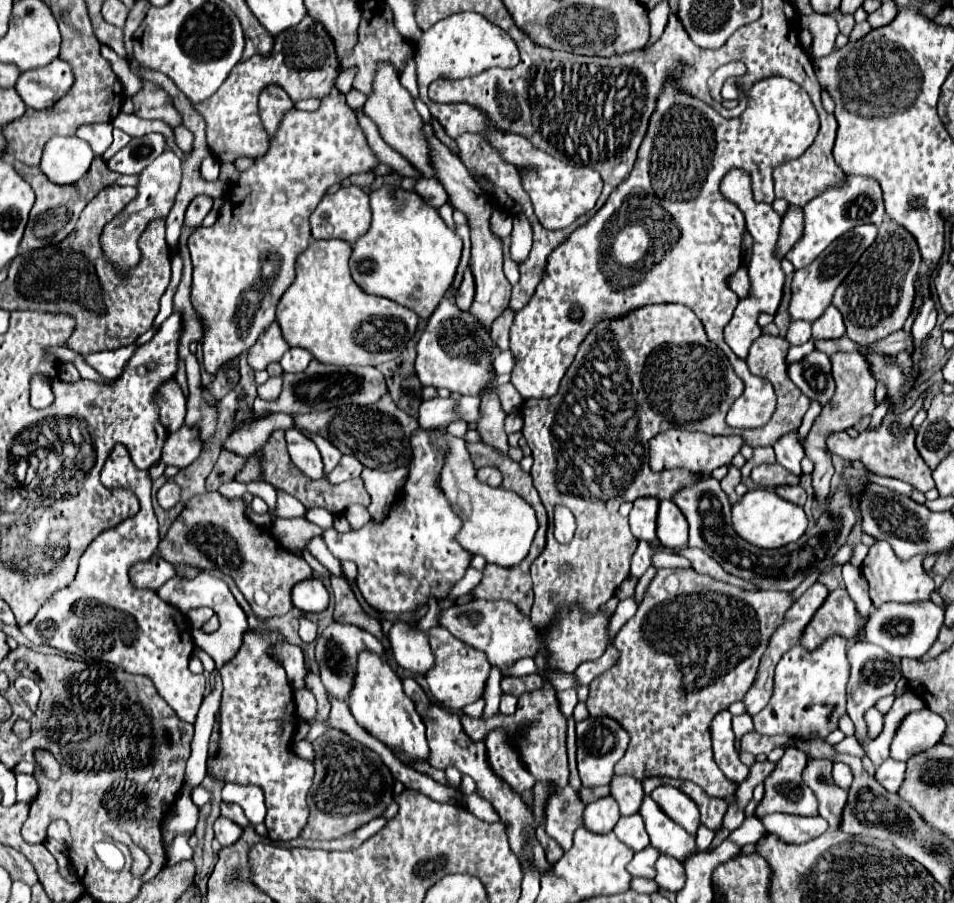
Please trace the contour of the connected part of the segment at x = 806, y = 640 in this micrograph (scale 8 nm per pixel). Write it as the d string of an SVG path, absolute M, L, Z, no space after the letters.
M835 589L827 595L823 607L819 607L819 611L807 623L799 641L803 647L811 649L811 647L817 647L819 643L823 643L823 639L827 635L835 635L835 633L847 635L847 639L853 639L853 635L857 633L861 623L863 621L855 609L851 597L847 595L847 591Z

